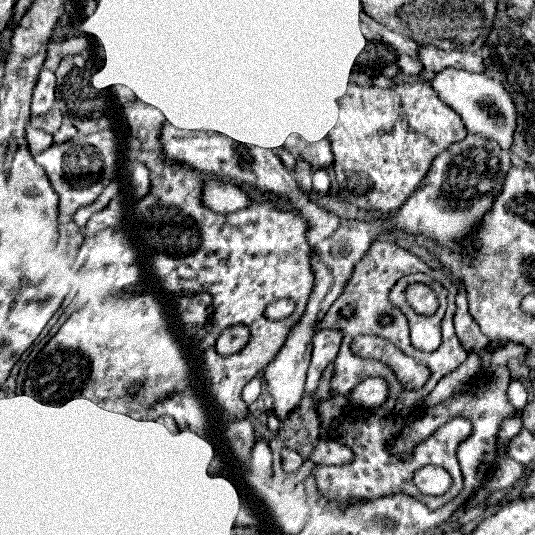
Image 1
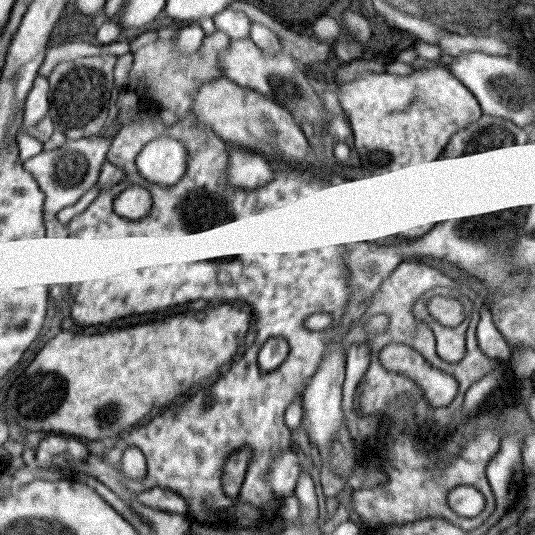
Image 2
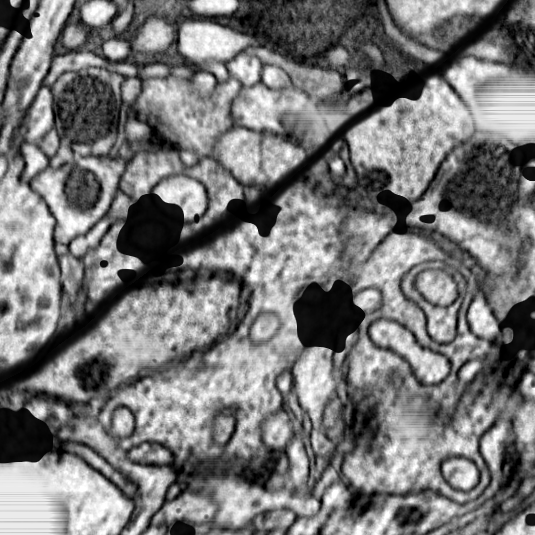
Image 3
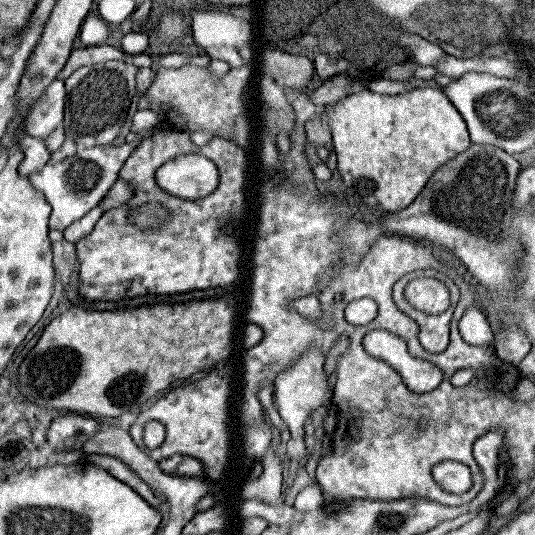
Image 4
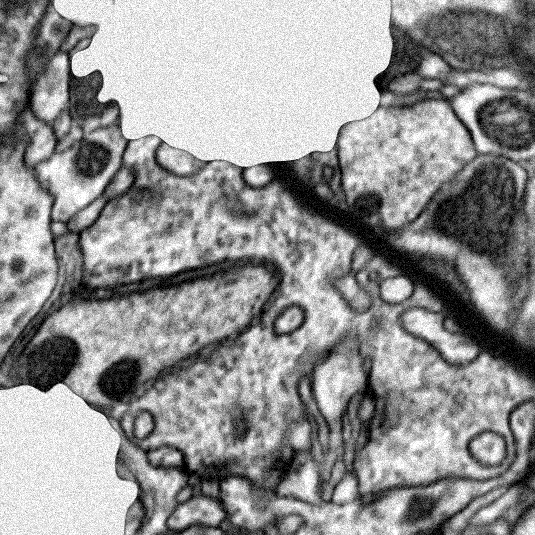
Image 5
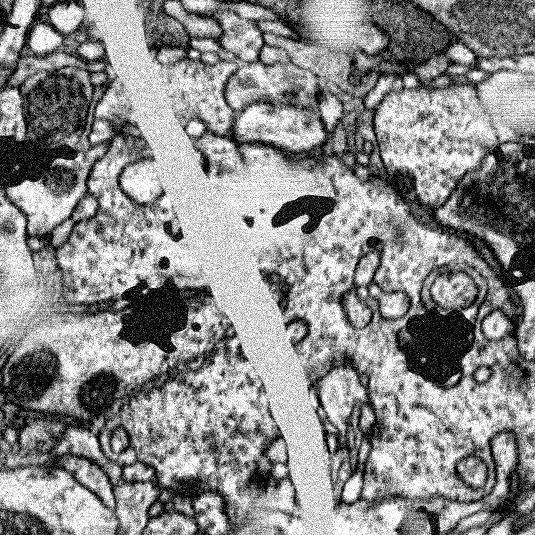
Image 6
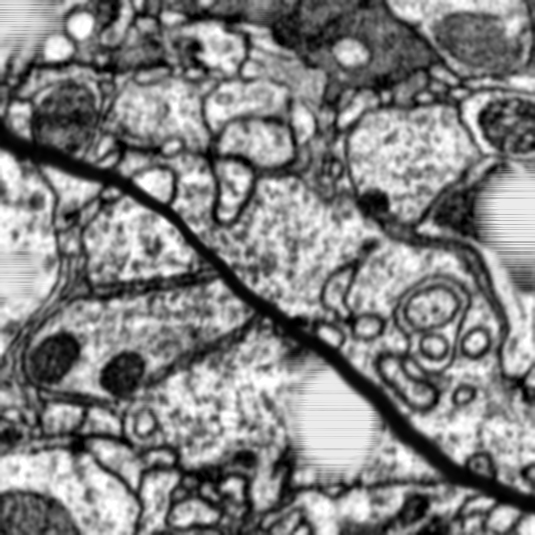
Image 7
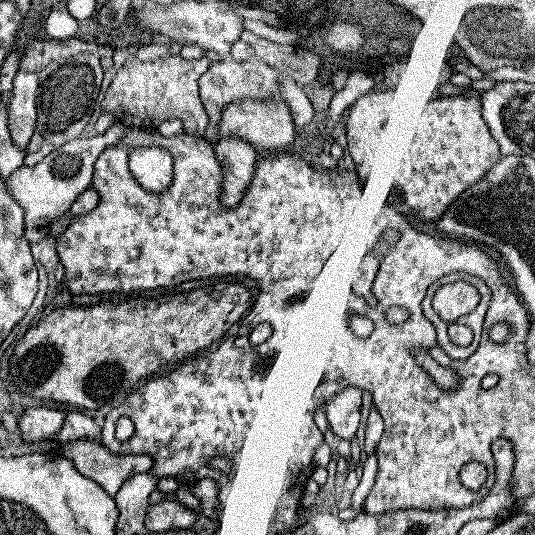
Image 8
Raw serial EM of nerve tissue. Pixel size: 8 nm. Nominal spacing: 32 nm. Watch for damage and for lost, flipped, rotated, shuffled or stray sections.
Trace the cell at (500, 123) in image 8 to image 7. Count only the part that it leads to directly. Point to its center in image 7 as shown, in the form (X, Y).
(514, 125)

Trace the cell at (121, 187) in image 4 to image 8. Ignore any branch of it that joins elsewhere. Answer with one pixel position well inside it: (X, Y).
(86, 204)

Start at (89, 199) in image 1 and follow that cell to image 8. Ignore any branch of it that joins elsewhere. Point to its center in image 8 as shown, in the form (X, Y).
(46, 191)

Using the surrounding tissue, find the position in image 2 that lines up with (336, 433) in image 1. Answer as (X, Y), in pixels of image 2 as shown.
(372, 455)

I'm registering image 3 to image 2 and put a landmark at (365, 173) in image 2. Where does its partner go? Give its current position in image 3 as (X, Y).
(362, 194)

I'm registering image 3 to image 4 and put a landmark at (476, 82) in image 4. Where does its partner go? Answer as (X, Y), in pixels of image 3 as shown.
(476, 67)

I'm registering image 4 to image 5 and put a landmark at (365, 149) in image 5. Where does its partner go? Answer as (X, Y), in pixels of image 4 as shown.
(359, 135)

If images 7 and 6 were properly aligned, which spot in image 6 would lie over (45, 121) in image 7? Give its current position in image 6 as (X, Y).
(35, 107)

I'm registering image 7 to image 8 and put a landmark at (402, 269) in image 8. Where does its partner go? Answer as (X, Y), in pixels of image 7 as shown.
(378, 278)

